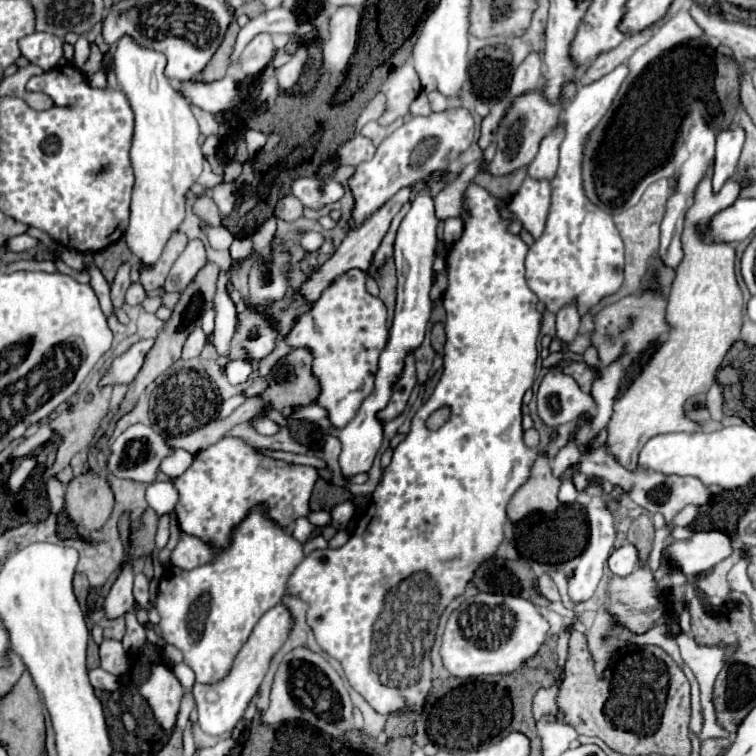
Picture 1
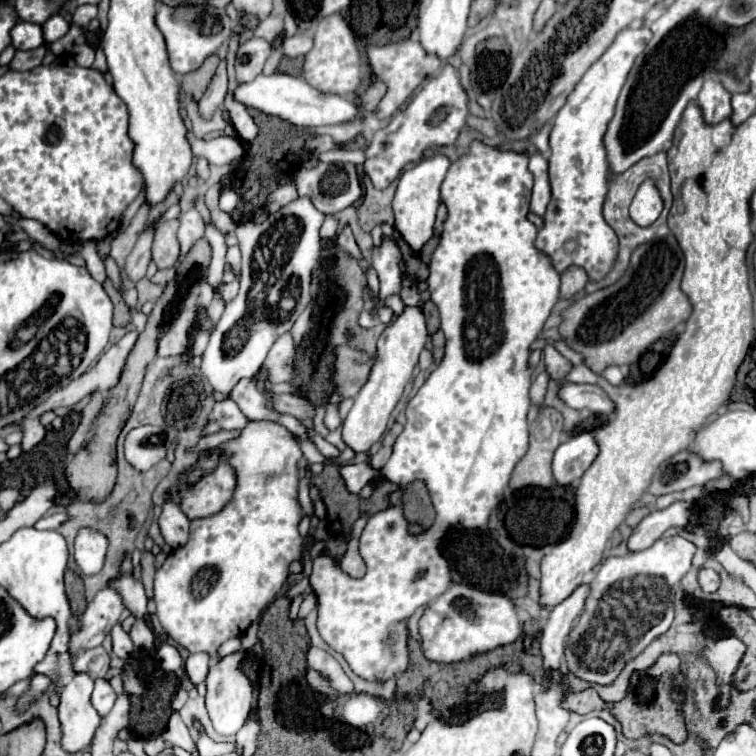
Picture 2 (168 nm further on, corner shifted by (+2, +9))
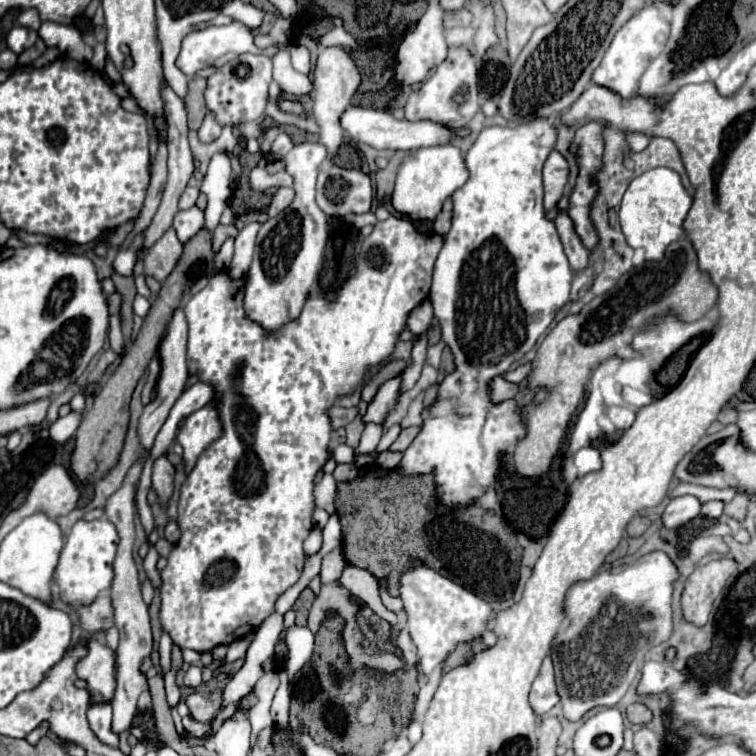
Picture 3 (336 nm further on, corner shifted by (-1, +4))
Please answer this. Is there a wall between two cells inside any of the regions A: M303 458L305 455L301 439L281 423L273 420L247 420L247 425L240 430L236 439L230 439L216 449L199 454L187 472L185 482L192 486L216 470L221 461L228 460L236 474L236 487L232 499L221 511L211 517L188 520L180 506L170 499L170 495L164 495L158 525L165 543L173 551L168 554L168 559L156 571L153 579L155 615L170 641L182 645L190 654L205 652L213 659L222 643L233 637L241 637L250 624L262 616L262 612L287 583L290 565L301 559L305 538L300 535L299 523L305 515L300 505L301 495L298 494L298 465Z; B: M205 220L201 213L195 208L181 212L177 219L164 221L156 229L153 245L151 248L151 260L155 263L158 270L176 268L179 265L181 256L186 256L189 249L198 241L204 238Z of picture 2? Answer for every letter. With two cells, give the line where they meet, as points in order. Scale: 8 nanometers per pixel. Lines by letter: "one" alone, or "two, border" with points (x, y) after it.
A: two, border (190, 520), (187, 540), (173, 550)
B: two, border (177, 219), (176, 238), (181, 255)

